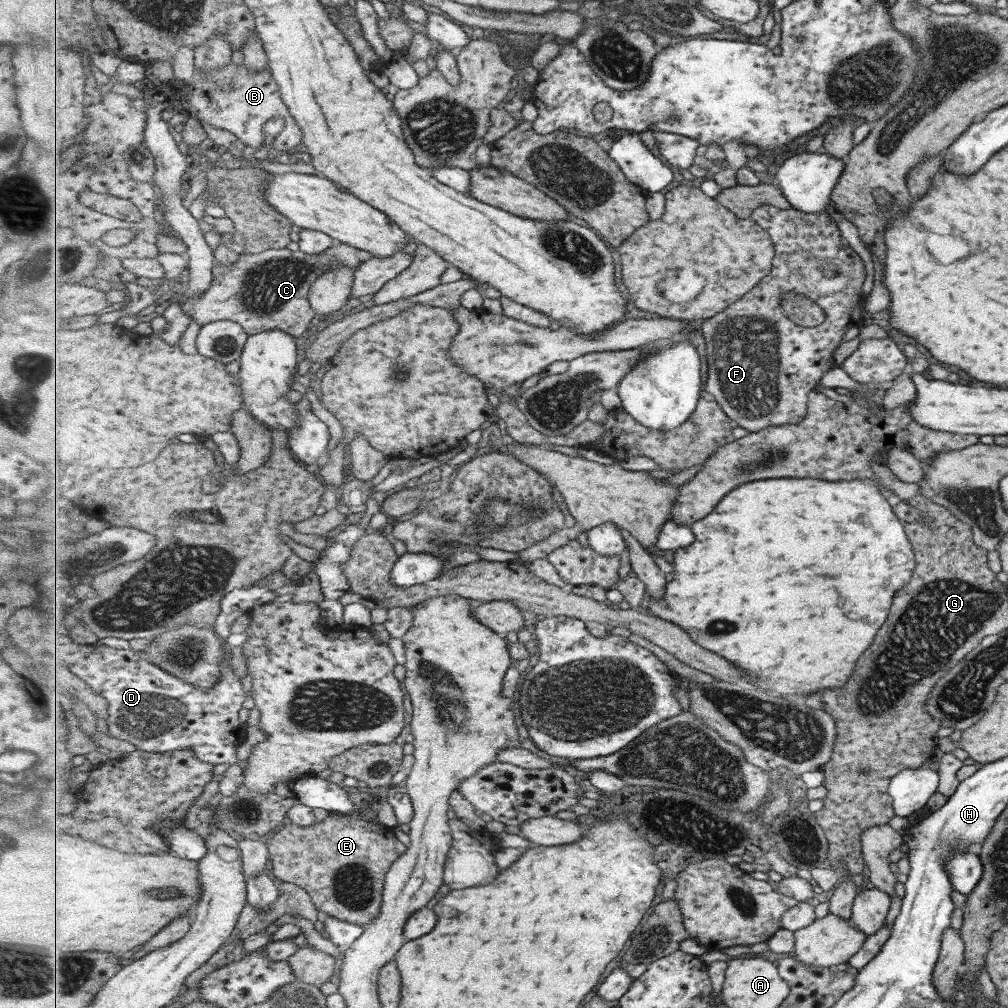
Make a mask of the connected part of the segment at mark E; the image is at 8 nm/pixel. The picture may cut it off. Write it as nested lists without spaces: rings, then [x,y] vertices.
[[[351,813],[332,814],[311,827],[299,828],[294,823],[283,827],[271,835],[266,844],[271,853],[270,873],[279,882],[291,882],[301,886],[312,897],[319,912],[335,916],[337,920],[347,920],[351,924],[367,926],[375,920],[383,904],[386,874],[396,860],[407,851],[407,846],[395,836],[392,828],[386,828],[377,821],[367,821]]]

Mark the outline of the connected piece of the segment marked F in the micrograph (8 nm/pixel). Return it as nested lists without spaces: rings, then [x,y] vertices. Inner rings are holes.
[[[763,204],[752,212],[751,217],[769,231],[775,245],[773,271],[740,301],[714,318],[704,320],[701,329],[709,370],[704,390],[716,399],[736,425],[755,433],[773,426],[796,425],[805,419],[810,410],[809,393],[817,389],[817,382],[821,382],[821,376],[827,370],[837,370],[837,350],[845,346],[849,330],[861,324],[859,308],[866,298],[862,298],[860,293],[865,290],[869,270],[865,270],[865,258],[861,258],[861,254],[857,254],[857,250],[841,237],[836,222],[829,224],[826,212],[807,214],[793,208],[783,210]],[[786,292],[805,294],[820,305],[826,313],[824,322],[815,327],[803,327],[793,322],[781,305],[782,294]]]

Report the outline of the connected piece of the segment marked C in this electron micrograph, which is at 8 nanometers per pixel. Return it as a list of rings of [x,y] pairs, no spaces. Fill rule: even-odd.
[[[340,242],[321,254],[305,254],[287,248],[244,253],[231,266],[214,267],[214,280],[204,294],[193,294],[189,291],[189,282],[183,280],[179,306],[182,313],[201,327],[211,322],[233,321],[239,322],[251,337],[269,330],[283,330],[302,343],[309,324],[318,319],[309,299],[312,285],[337,262],[357,269],[363,263],[361,254],[367,254],[367,250],[361,252],[355,246]]]

